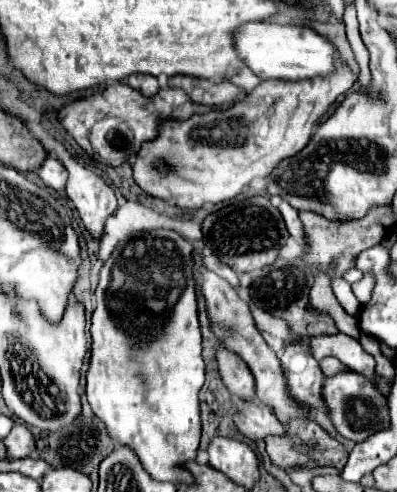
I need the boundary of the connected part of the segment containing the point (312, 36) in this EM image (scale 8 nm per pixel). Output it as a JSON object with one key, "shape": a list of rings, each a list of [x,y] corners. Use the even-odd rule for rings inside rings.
{"shape":[[[254,22],[254,24],[242,24],[238,32],[234,32],[234,48],[238,56],[242,56],[242,62],[260,78],[280,78],[280,80],[304,80],[314,76],[326,76],[334,70],[334,44],[328,38],[322,38],[310,28],[302,26],[290,26],[290,24],[272,24],[272,22]]]}

